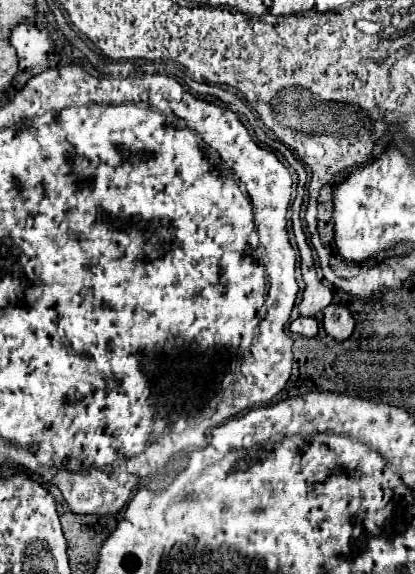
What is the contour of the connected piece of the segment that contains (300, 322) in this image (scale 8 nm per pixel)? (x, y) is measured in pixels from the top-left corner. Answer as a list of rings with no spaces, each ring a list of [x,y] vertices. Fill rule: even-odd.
[[[299,316],[297,320],[291,322],[291,332],[295,334],[303,334],[303,336],[315,336],[317,330],[319,330],[319,324],[315,318],[305,318],[305,316]]]

